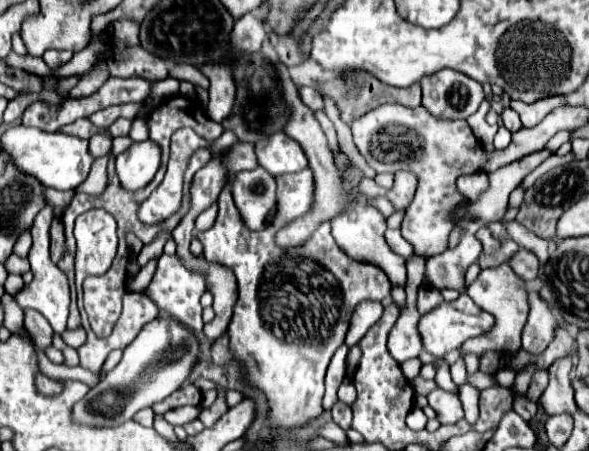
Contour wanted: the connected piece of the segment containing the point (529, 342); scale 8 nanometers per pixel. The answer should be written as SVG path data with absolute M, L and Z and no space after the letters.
M530 291L530 315L522 333L522 347L530 353L542 353L554 339L556 329L558 323L550 307L546 307L536 291Z

